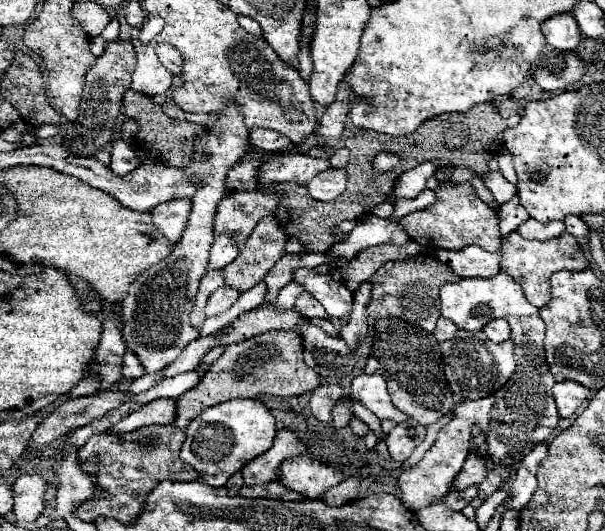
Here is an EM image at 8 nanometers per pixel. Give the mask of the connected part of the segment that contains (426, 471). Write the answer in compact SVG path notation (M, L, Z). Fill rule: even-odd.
M499 272L493 278L465 278L441 288L441 316L453 320L458 329L477 332L494 318L505 318L511 326L511 340L515 344L517 368L501 390L479 400L461 402L455 406L451 420L439 430L435 444L429 448L423 458L409 470L399 474L399 488L403 490L403 504L417 512L423 506L429 506L441 500L451 488L455 478L461 472L461 466L469 454L471 428L479 426L487 434L489 454L495 466L511 468L503 464L507 456L513 462L523 460L539 442L547 442L555 428L559 426L559 412L551 394L555 378L549 370L543 352L545 322L539 316L539 308L531 306L521 290L521 286L509 276Z

